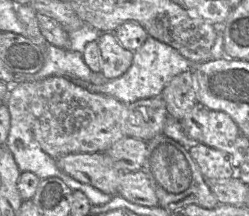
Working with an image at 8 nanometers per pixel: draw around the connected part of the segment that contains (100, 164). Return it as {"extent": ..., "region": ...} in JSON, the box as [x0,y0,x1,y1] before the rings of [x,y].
{"extent":[56,152,125,196],"region":[[[105,152],[96,153],[71,153],[56,159],[57,167],[73,179],[93,186],[103,193],[114,196],[118,192],[120,184],[120,175],[125,172],[119,172],[112,166],[112,162]]]}

